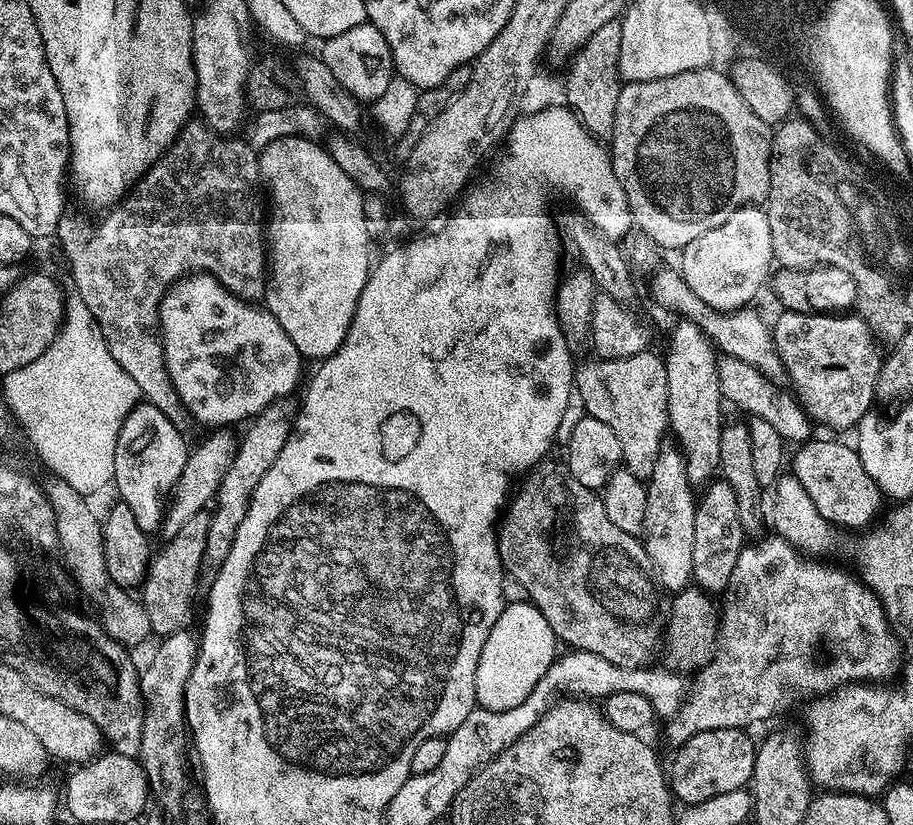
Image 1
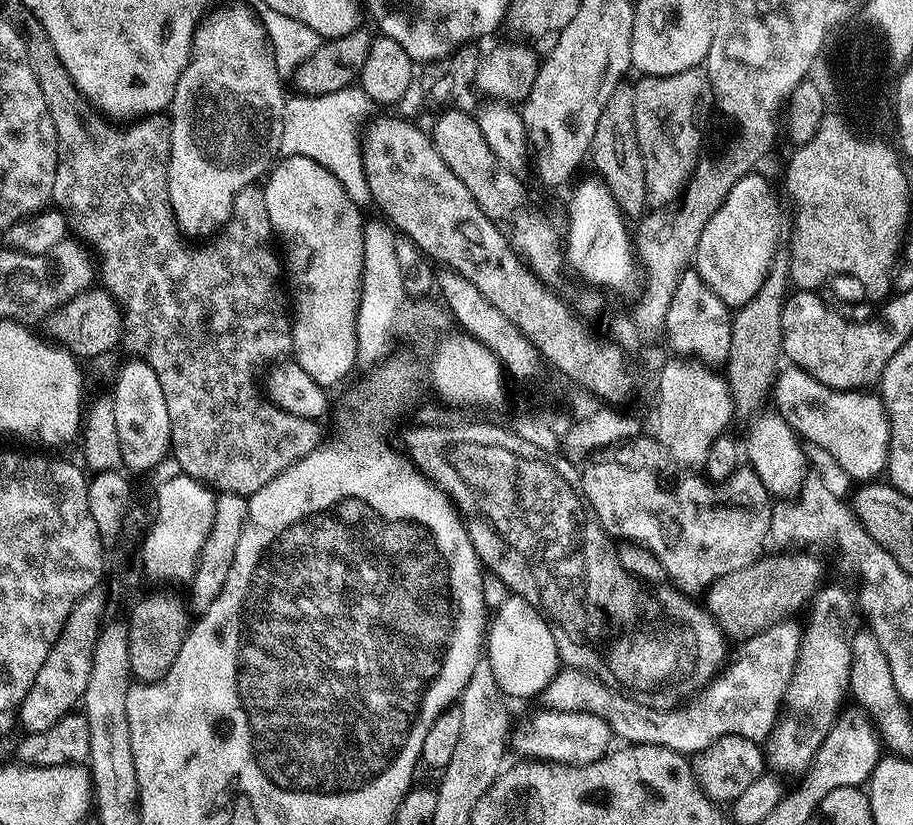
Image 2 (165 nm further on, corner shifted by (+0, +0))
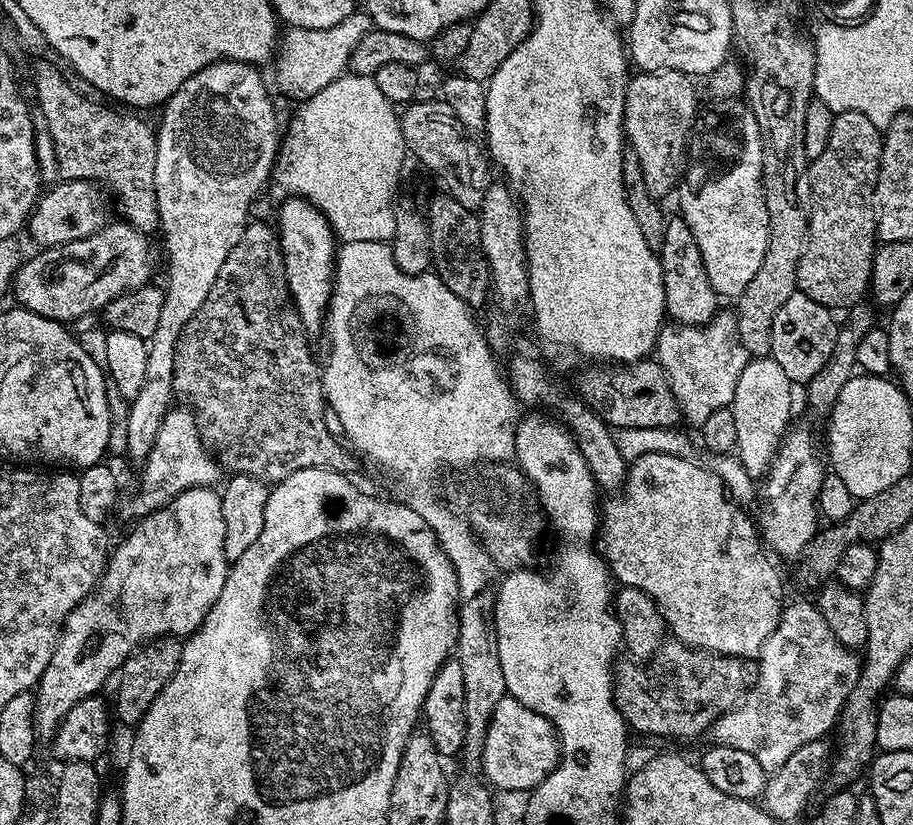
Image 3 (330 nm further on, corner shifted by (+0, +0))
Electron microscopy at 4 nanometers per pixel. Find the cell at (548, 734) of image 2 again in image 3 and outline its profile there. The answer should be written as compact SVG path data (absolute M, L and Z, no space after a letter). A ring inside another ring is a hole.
M505 694L502 702L498 702L498 706L494 708L490 726L486 730L484 745L480 751L478 762L480 766L484 766L483 779L493 789L527 793L553 772L559 760L560 738L556 735L552 723L542 718L542 714L522 706L522 702Z

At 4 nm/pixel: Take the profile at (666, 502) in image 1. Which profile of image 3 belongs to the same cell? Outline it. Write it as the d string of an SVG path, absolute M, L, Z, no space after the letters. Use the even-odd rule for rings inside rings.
M717 311L716 317L702 326L686 326L668 322L661 327L660 336L656 339L655 359L660 361L662 370L668 376L670 386L674 390L674 398L680 407L680 415L686 425L698 426L706 422L706 417L714 414L714 410L722 410L731 405L734 398L734 386L738 386L738 374L747 366L750 359L746 346L736 336L735 311Z

